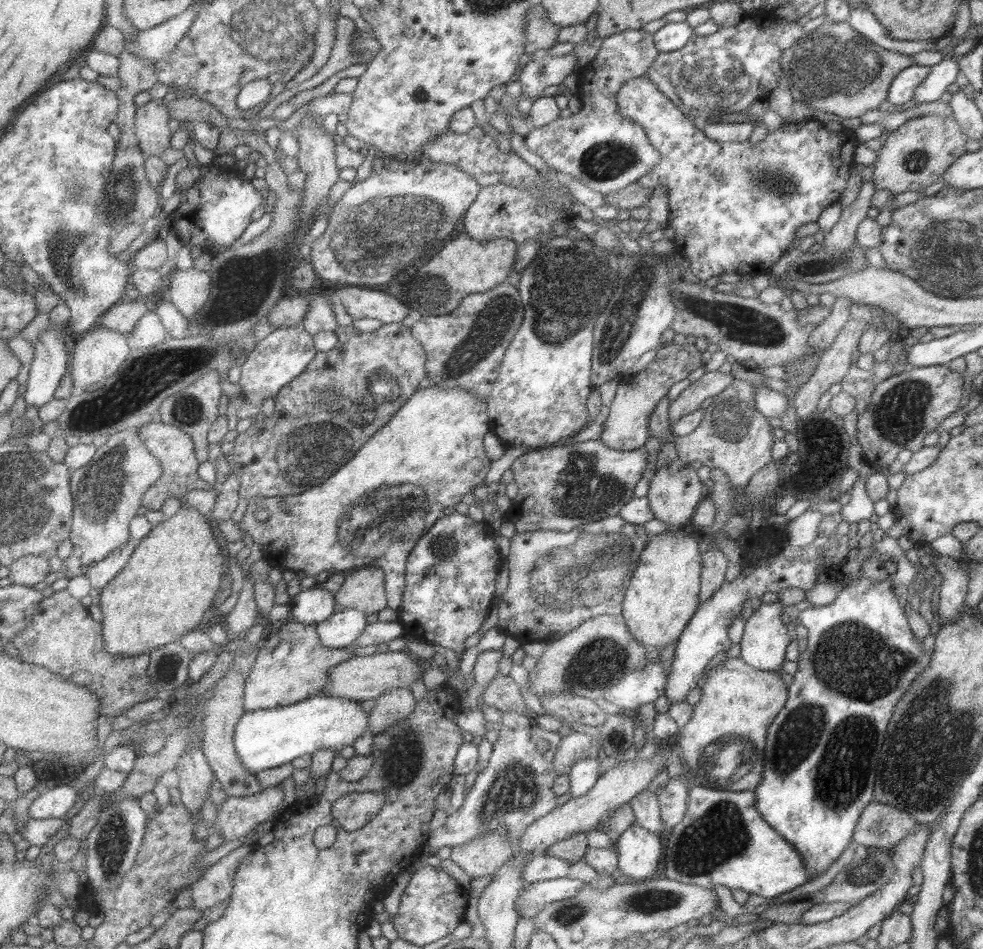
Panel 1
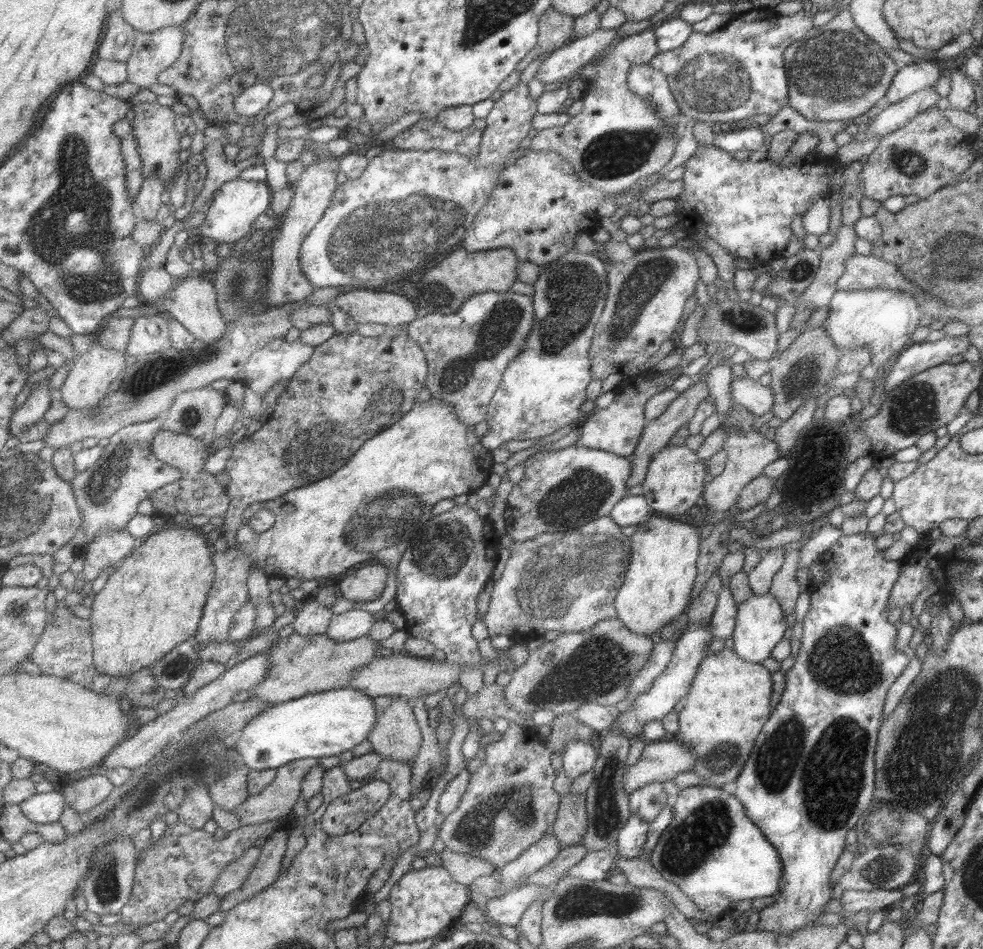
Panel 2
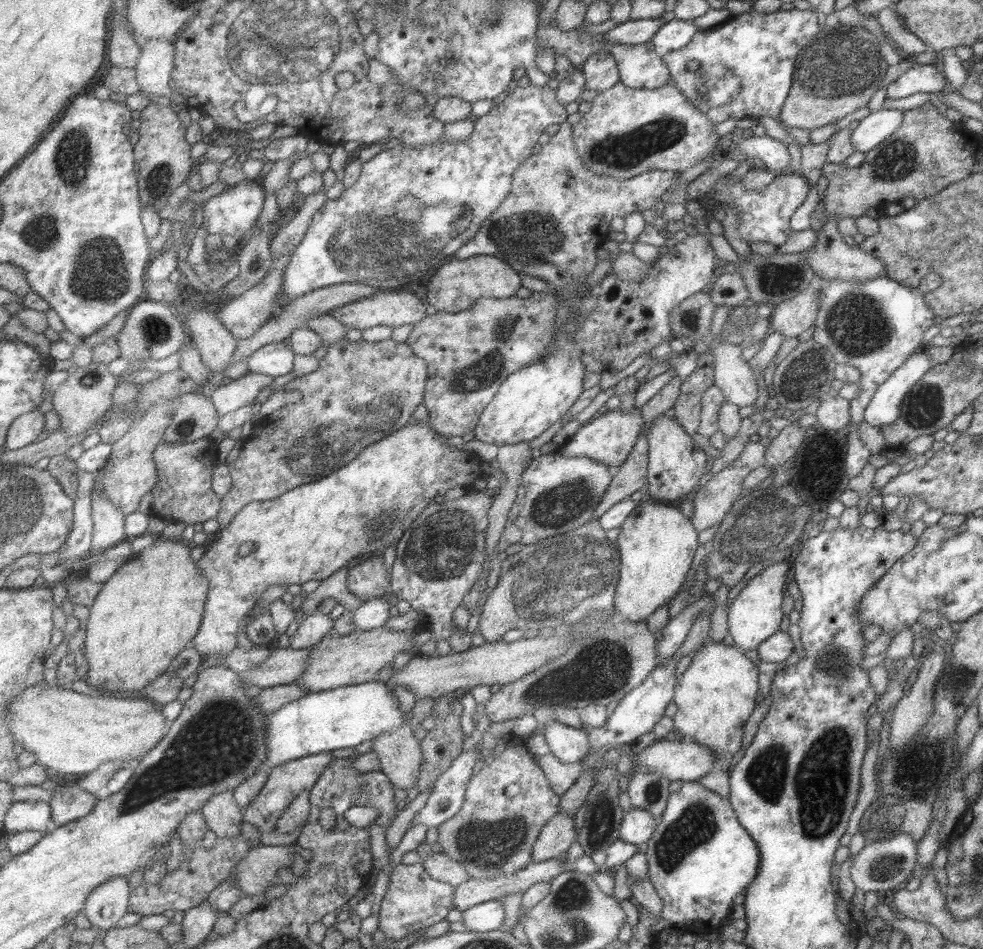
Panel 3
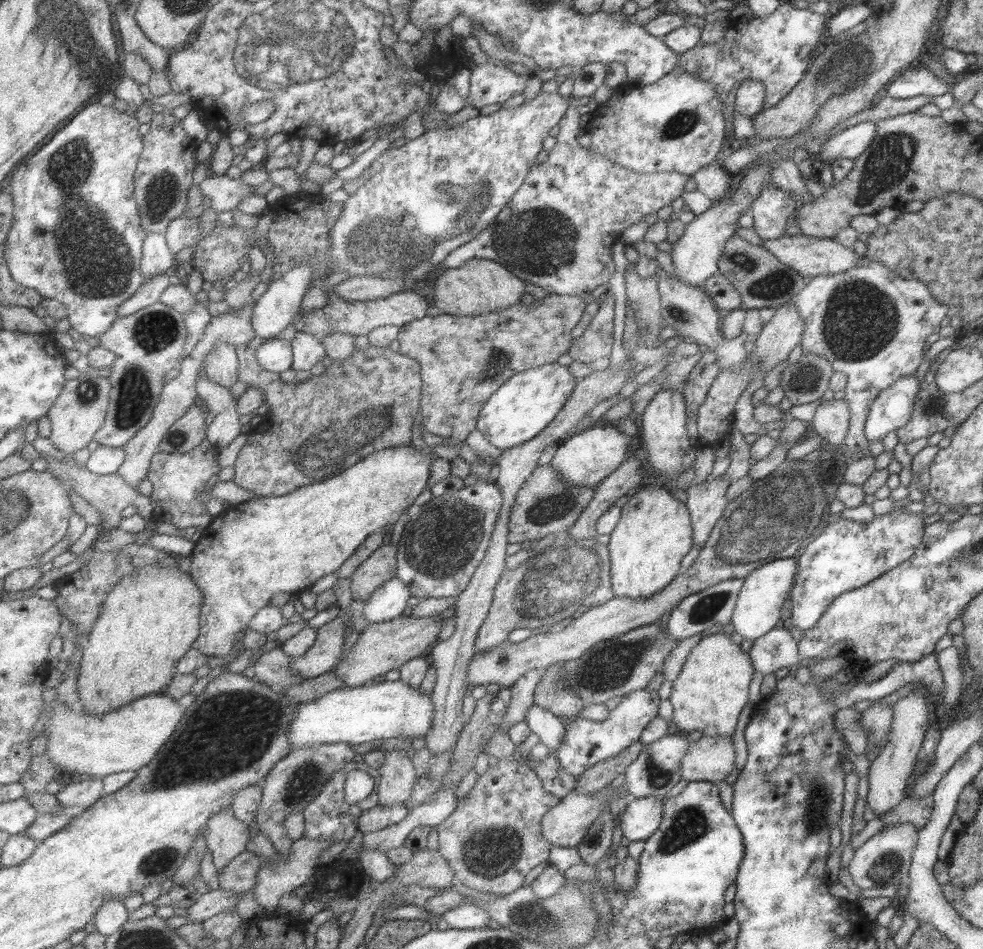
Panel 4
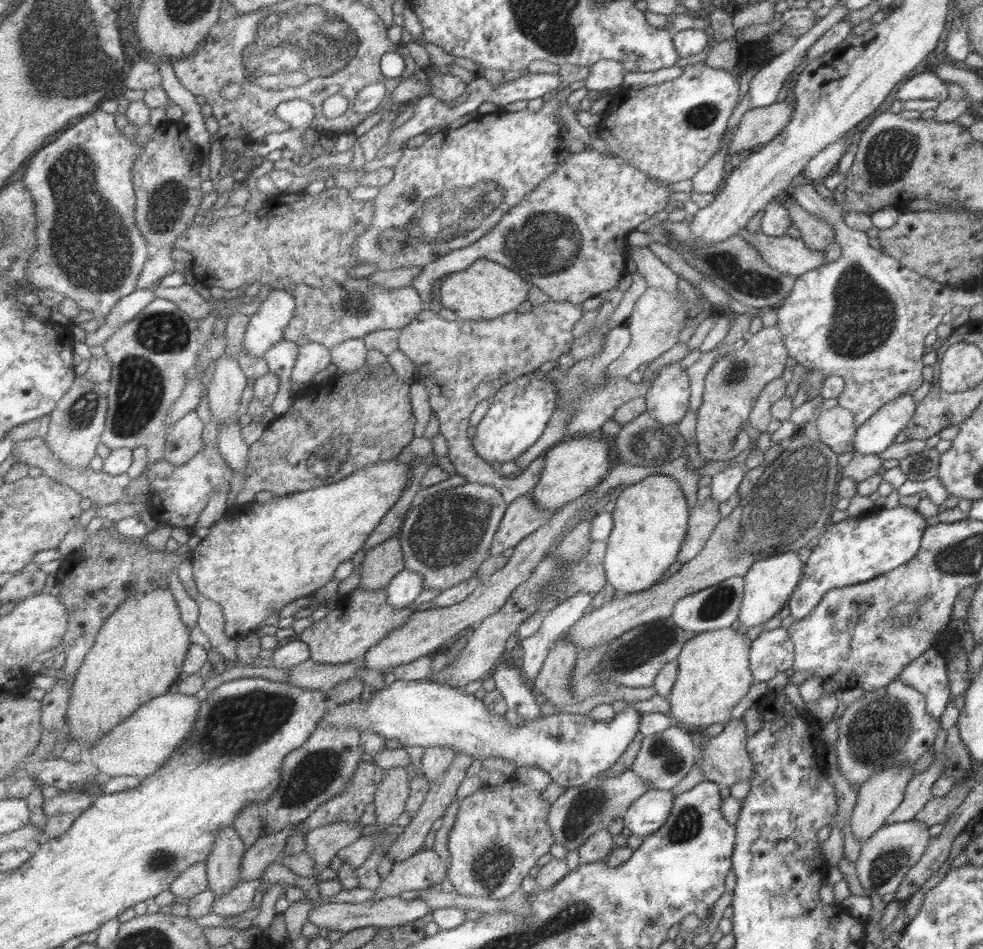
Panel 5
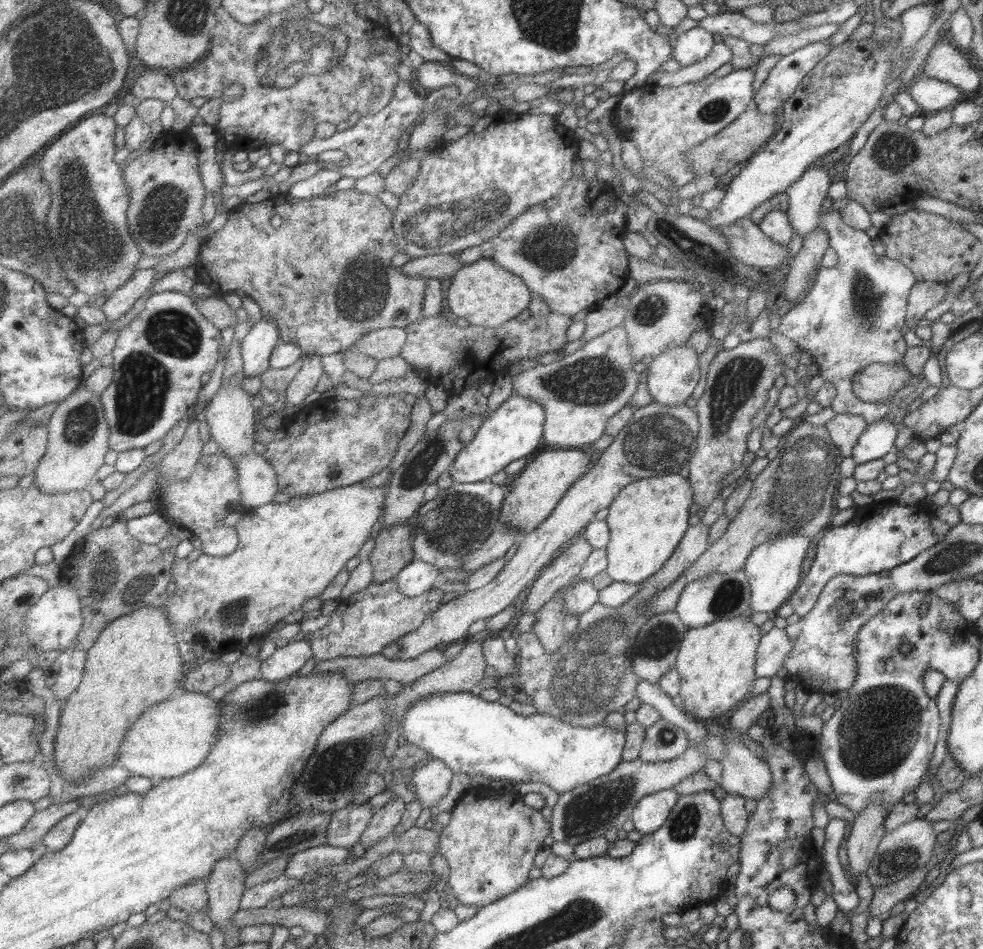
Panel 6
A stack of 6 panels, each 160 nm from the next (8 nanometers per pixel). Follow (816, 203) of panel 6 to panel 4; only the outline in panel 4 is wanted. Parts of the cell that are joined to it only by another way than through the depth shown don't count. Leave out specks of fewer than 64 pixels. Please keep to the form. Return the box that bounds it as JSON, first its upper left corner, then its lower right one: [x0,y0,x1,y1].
[816,121,875,165]

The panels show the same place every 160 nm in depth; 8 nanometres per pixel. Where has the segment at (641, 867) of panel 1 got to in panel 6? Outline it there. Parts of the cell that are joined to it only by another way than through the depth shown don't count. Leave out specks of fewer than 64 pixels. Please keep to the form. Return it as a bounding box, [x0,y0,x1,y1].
[630,789,678,836]

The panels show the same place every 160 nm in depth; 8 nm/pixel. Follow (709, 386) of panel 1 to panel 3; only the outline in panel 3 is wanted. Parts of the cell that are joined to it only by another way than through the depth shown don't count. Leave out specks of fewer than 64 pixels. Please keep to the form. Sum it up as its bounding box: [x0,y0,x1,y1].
[591,422,649,520]

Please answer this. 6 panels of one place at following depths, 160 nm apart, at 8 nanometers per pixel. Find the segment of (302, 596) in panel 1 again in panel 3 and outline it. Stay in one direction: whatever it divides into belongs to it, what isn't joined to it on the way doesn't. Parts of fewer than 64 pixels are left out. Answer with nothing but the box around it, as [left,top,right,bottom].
[291,612,336,650]

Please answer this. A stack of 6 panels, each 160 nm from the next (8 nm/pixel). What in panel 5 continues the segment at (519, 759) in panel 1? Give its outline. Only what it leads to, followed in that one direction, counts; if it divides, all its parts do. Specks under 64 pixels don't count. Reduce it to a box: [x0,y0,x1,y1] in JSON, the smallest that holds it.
[447,776,556,899]

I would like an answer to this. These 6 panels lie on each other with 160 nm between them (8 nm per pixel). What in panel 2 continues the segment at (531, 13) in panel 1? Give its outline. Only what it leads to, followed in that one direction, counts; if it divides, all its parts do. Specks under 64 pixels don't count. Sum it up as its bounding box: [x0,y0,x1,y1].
[518,6,573,72]

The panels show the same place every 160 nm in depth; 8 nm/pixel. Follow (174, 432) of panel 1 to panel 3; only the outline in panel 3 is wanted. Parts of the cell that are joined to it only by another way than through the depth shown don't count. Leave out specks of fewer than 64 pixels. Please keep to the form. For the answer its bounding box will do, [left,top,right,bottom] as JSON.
[152,438,224,528]

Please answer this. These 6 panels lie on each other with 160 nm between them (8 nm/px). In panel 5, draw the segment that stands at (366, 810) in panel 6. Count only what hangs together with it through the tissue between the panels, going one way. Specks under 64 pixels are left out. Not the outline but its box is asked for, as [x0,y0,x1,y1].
[305,822,365,882]

